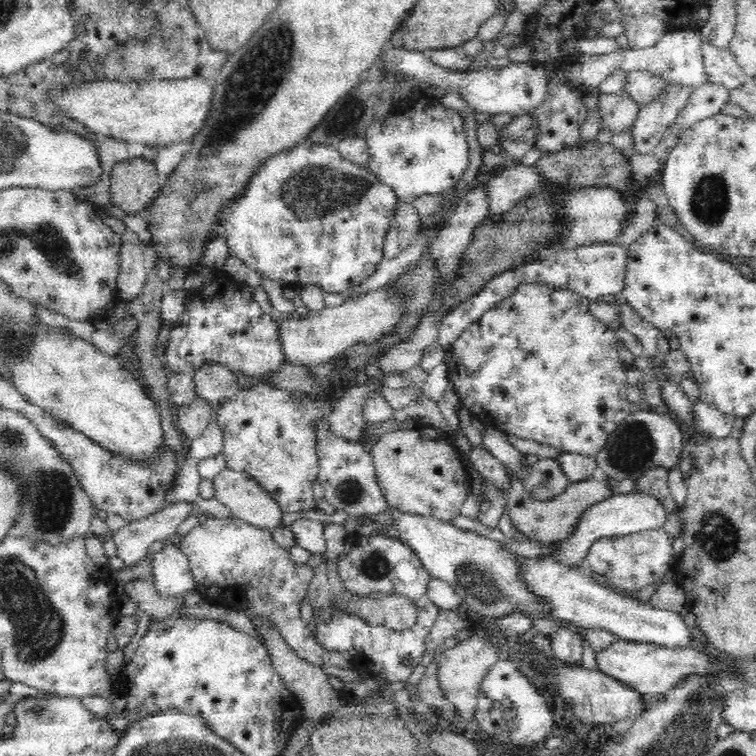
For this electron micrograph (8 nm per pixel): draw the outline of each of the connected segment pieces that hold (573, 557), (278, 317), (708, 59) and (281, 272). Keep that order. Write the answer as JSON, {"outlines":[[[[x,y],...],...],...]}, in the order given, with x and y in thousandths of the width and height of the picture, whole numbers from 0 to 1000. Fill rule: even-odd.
{"outlines":[[[[839,648],[831,653],[810,653],[807,657],[779,669],[759,696],[757,706],[737,717],[735,729],[728,734],[746,749],[762,750],[770,741],[776,739],[778,729],[788,716],[798,712],[824,710],[829,706],[862,701],[869,697],[877,698],[882,680],[873,663],[854,652]]],[[[511,377],[492,386],[468,392],[448,405],[410,411],[403,418],[390,411],[378,415],[362,410],[352,384],[344,378],[332,381],[332,386],[336,398],[360,419],[368,435],[377,479],[403,485],[443,478],[455,463],[460,463],[463,458],[474,452],[495,452],[497,447],[505,447],[524,431],[524,426],[529,426],[529,415],[534,415],[534,406],[529,403],[525,392],[520,392]]],[[[931,53],[926,56],[926,65],[929,65],[934,108],[956,111],[966,118],[989,108],[992,102],[987,101],[987,97],[978,89],[963,61],[951,63]]],[[[410,184],[368,204],[333,235],[328,251],[291,283],[306,339],[317,341],[345,366],[370,370],[378,377],[421,377],[429,388],[456,389],[492,365],[505,347],[516,294],[525,286],[528,262],[485,220],[455,210],[442,194],[415,190]]]]}

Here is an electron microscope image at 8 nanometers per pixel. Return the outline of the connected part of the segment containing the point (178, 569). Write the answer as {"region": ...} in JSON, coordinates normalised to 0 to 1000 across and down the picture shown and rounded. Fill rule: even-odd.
{"region":[[[217,721],[202,734],[202,770],[210,786],[235,788],[247,780],[258,779],[258,765],[251,751],[249,734],[237,725]]]}

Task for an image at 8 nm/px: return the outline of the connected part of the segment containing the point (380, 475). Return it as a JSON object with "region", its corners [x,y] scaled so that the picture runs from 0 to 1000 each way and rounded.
{"region":[[[554,562],[542,570],[526,567],[500,577],[489,599],[501,644],[516,672],[598,690],[622,653],[619,612],[608,598],[587,569]]]}

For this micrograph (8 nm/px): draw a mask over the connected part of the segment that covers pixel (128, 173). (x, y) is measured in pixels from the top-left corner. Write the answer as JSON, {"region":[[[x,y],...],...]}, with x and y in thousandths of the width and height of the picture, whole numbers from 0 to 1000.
{"region":[[[188,208],[171,210],[149,220],[147,226],[147,267],[159,271],[169,284],[184,284],[202,270],[212,257],[216,242],[202,214]]]}

